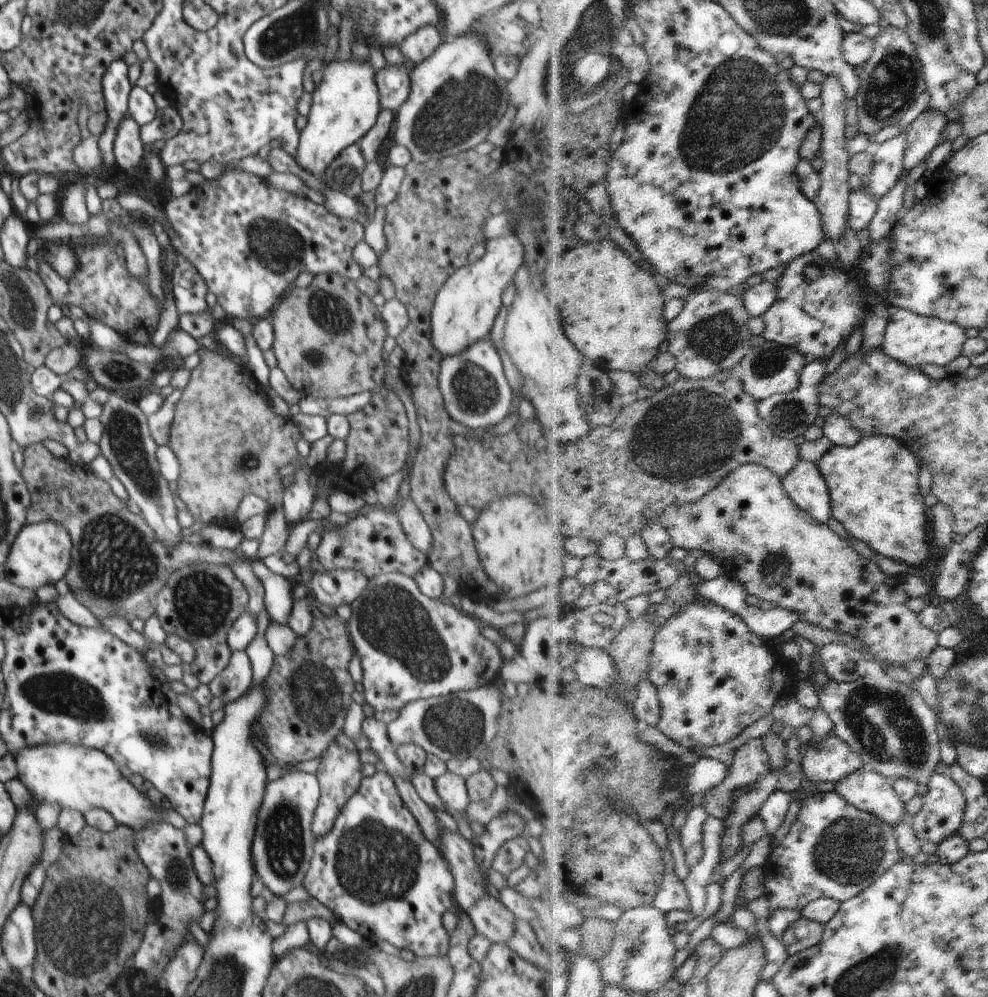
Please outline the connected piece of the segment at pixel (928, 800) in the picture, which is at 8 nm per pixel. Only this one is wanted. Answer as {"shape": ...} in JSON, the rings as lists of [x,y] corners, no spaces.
{"shape":[[[936,773],[929,783],[927,795],[922,799],[924,803],[922,809],[910,819],[921,845],[926,842],[936,842],[940,846],[954,834],[959,834],[959,831],[963,829],[964,818],[966,818],[968,798],[952,775],[949,777],[948,774]]]}

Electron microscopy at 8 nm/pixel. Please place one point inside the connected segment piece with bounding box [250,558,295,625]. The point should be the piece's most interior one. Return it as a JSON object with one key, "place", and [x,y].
{"place":[278,601]}

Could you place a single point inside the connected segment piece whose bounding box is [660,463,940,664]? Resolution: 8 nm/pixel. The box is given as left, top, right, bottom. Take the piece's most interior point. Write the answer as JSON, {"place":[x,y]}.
{"place":[784,554]}

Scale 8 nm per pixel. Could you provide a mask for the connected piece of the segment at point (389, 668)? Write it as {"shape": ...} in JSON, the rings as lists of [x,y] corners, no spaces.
{"shape":[[[401,573],[380,574],[375,578],[370,578],[366,589],[363,594],[360,594],[356,601],[351,603],[352,616],[347,622],[349,634],[354,644],[356,653],[360,658],[360,664],[362,665],[362,684],[364,685],[364,693],[359,697],[362,702],[366,702],[370,707],[374,709],[377,715],[390,710],[399,712],[404,706],[408,705],[408,702],[413,702],[419,699],[430,699],[433,697],[440,697],[446,694],[455,694],[456,692],[466,691],[469,689],[476,689],[490,685],[496,681],[501,670],[503,658],[496,643],[491,642],[488,638],[482,635],[483,623],[472,616],[468,616],[464,611],[458,611],[450,602],[444,599],[431,600],[428,596],[425,596],[420,592],[416,582],[410,576],[406,576]]]}

